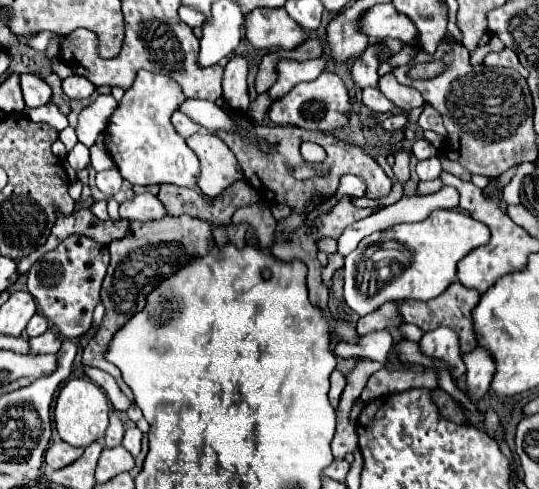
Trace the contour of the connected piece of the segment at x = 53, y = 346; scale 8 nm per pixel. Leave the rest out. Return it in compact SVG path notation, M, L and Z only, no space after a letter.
M47 331L39 337L29 339L29 345L31 345L31 349L29 349L31 355L47 355L47 353L57 353L61 347L61 341L53 331Z

